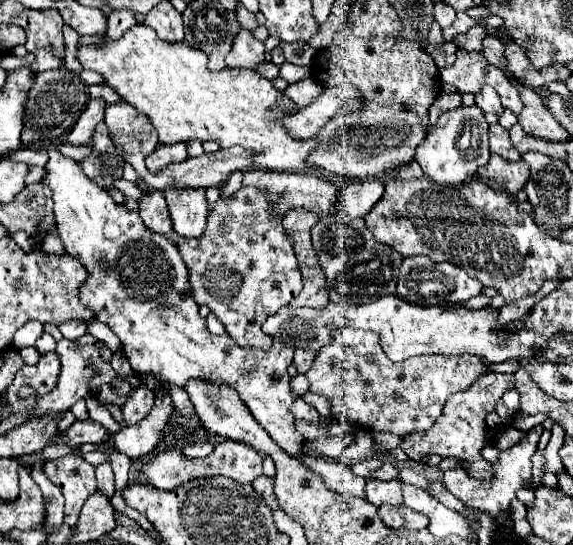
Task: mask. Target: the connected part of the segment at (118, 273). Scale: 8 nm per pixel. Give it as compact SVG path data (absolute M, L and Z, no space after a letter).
M46 147L46 153L50 159L46 163L48 173L42 181L54 193L52 199L54 199L54 219L58 225L58 235L66 247L66 253L78 257L78 261L82 261L82 265L90 273L88 281L80 289L80 301L94 311L98 321L106 323L120 337L122 351L128 357L132 369L138 373L152 373L178 387L184 387L188 379L210 379L216 383L228 383L232 389L240 393L242 401L248 405L254 419L268 431L268 435L290 457L298 459L312 473L316 473L324 481L326 489L334 493L352 493L356 497L366 499L364 495L366 479L356 477L346 463L336 459L322 459L320 455L308 457L304 453L304 437L296 431L294 415L290 411L290 407L296 401L296 395L290 389L290 375L286 373L286 367L292 363L296 349L276 341L270 351L258 351L254 347L240 347L228 333L212 335L206 329L206 319L200 317L198 305L192 299L188 269L178 249L166 237L146 229L138 211L128 211L124 205L116 205L110 193L106 189L100 189L94 181L90 181L82 173L76 161L64 157L54 147Z

